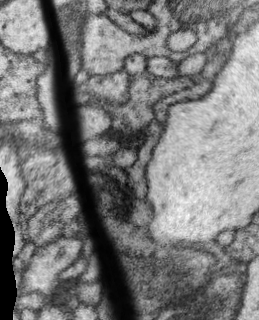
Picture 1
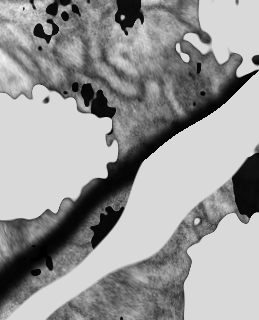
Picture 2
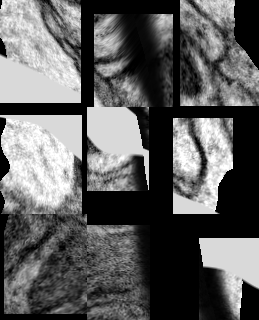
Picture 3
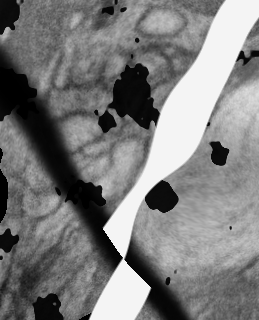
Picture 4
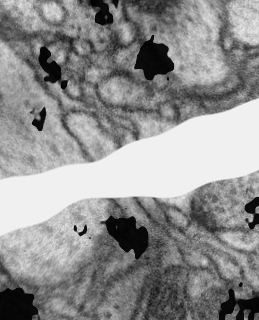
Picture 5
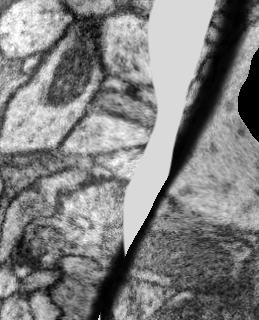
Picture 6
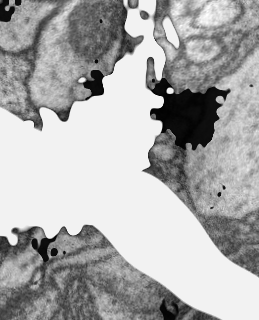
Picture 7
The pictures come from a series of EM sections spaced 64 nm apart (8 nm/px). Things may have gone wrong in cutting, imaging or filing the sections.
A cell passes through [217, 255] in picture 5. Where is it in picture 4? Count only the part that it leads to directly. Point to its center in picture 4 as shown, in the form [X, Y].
[43, 249]

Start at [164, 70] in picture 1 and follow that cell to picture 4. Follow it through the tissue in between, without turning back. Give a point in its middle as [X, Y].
[151, 62]

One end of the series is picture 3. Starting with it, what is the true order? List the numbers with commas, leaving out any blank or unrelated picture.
3, 2, 6, 1, 7, 4, 5

